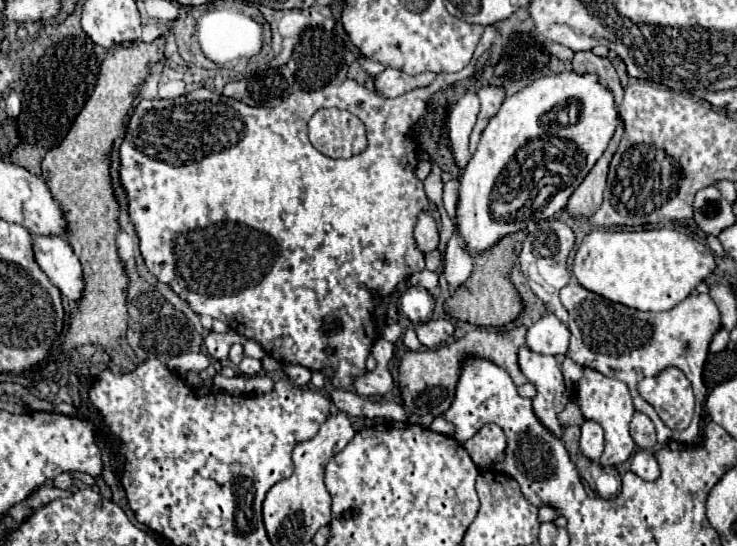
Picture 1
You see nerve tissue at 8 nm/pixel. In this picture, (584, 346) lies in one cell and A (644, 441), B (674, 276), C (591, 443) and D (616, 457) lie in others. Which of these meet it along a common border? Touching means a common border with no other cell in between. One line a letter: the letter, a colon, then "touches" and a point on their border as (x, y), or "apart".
A: touches (651, 420)
B: touches (625, 304)
C: apart
D: touches (615, 378)

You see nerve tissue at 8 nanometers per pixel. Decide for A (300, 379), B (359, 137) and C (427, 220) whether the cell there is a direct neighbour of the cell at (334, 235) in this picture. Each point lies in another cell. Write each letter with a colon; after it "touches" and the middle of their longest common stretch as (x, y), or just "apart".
A: touches (298, 364)
B: touches (329, 156)
C: touches (414, 228)

